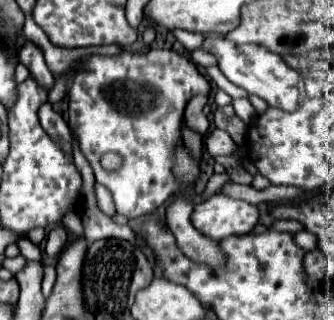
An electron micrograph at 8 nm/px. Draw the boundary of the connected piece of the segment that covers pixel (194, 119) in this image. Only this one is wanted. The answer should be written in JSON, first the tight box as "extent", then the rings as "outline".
{"extent":[186,95,208,135],"outline":[[[194,95],[190,101],[188,101],[188,105],[186,105],[186,123],[192,127],[192,129],[196,129],[196,131],[200,131],[202,135],[206,135],[206,131],[208,131],[208,117],[202,113],[202,109],[204,109],[204,105],[208,103],[208,97],[206,95]]]}

